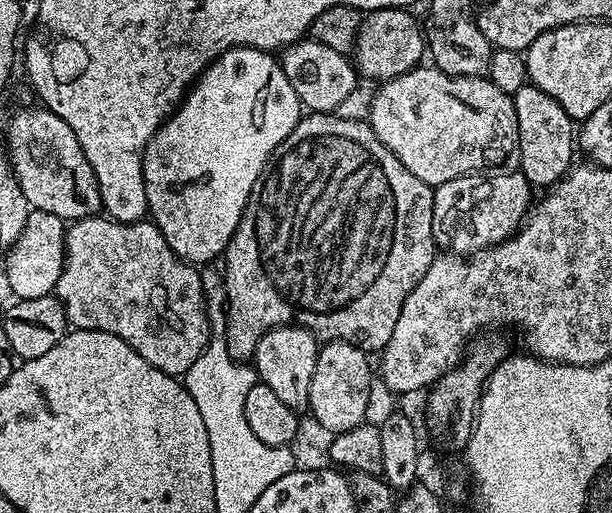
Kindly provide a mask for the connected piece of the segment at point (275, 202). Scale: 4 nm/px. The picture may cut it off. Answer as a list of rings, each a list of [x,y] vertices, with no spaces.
[[[307,113],[300,118],[299,124],[281,141],[281,145],[271,156],[269,169],[264,171],[263,178],[253,185],[249,201],[243,210],[241,221],[229,241],[227,250],[221,256],[221,264],[227,272],[221,278],[227,290],[227,330],[225,338],[229,345],[229,357],[240,361],[252,358],[257,349],[257,341],[269,329],[274,327],[304,327],[312,331],[320,340],[344,339],[346,343],[357,345],[368,353],[382,352],[393,337],[393,325],[397,325],[397,317],[401,317],[401,305],[405,305],[405,297],[429,273],[429,265],[433,265],[437,254],[437,244],[433,233],[433,201],[435,192],[432,184],[421,181],[421,177],[413,177],[405,165],[387,146],[373,133],[370,122],[361,119],[337,117],[334,113]]]

